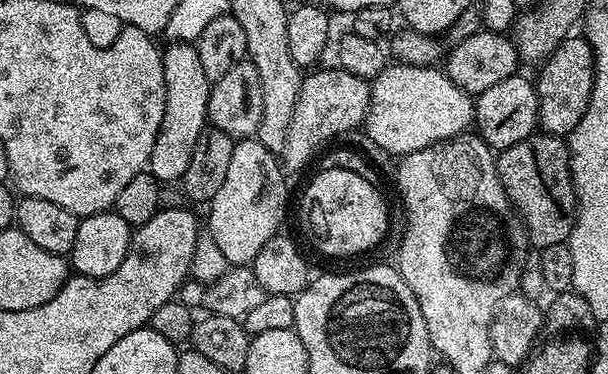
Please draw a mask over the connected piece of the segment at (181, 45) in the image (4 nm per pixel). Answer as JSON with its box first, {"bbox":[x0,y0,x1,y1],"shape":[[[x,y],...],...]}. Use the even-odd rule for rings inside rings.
{"bbox":[146,41,212,183],"shape":[[[177,41],[163,50],[164,86],[166,87],[166,103],[162,115],[162,127],[158,131],[158,139],[154,139],[154,151],[146,166],[161,183],[176,183],[181,180],[190,167],[190,159],[194,156],[194,143],[208,125],[208,100],[212,90],[212,82],[206,79],[206,71],[198,59],[195,44]]]}

